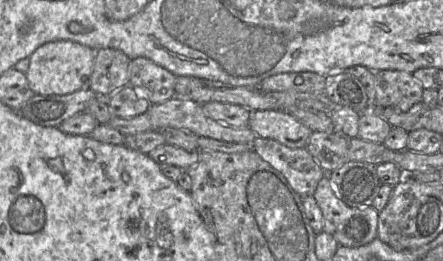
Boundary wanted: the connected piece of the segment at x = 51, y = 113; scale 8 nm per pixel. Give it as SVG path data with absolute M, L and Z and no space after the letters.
M89 87L66 95L34 94L16 111L25 119L45 127L57 127L66 119L86 110L96 93Z

